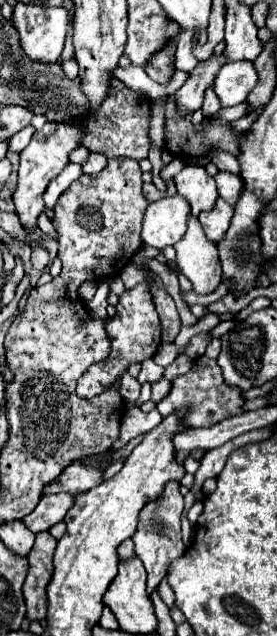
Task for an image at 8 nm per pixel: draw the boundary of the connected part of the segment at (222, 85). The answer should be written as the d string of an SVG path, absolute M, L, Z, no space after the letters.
M235 61L235 63L225 63L219 69L211 89L221 101L221 107L233 107L245 101L247 93L255 87L255 81L257 81L257 71L253 63Z

